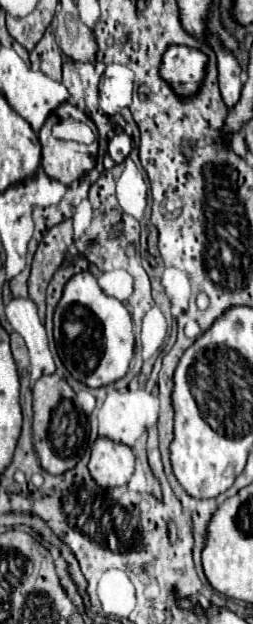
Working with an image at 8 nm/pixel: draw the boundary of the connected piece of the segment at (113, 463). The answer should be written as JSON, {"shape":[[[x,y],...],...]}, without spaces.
{"shape":[[[97,438],[91,460],[89,472],[99,488],[117,488],[125,486],[133,474],[135,456],[129,446],[121,446],[119,442]]]}

